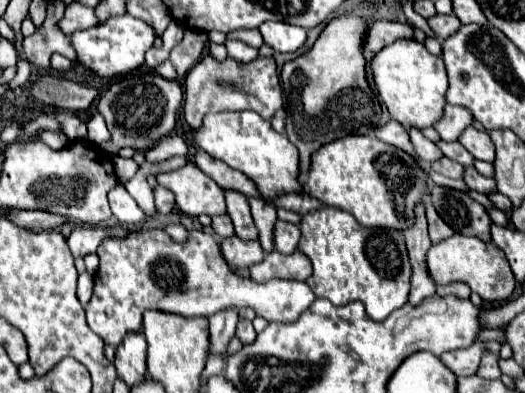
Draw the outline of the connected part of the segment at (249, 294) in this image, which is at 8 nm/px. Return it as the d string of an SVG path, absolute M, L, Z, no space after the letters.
M133 230L125 238L109 236L97 248L99 268L89 302L87 322L105 344L121 344L125 332L141 330L145 310L163 310L181 316L211 316L219 310L251 308L267 322L291 324L315 302L305 282L255 282L229 270L217 242L203 230L193 230L185 244L177 244L163 230Z

